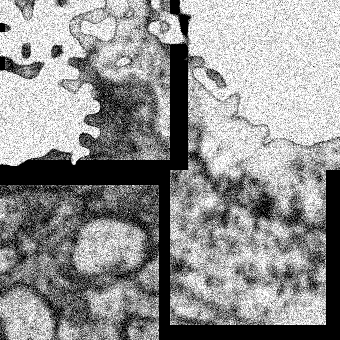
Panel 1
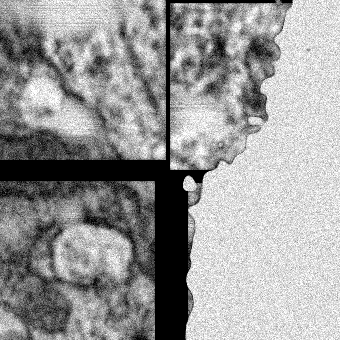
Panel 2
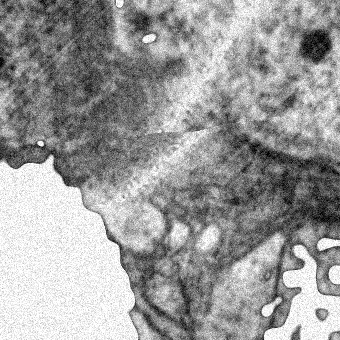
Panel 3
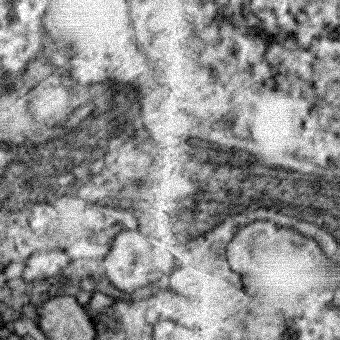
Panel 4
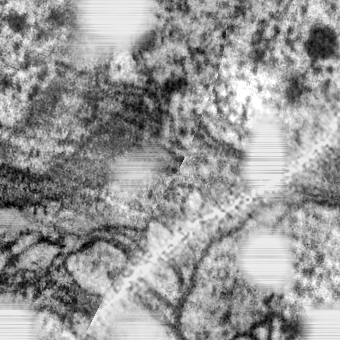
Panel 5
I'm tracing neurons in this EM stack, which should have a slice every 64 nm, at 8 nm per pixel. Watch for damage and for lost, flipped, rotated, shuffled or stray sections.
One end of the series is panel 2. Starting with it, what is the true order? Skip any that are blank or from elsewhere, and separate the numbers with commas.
2, 1, 4, 5, 3

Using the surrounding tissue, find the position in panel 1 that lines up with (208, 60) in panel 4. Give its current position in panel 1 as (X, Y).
(215, 239)

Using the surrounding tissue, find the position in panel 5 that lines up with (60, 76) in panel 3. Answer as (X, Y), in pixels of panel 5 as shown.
(67, 97)

